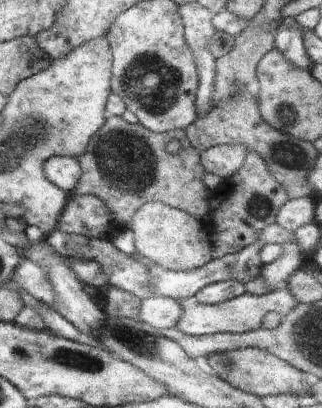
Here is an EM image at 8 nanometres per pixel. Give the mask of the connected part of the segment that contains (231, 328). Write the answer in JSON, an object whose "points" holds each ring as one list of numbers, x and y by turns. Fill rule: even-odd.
{"points":[[286,285,262,295,242,294,218,305,200,304,195,299,188,299,180,303,185,307,185,313,176,328,191,336,219,334,222,332,241,334,255,330,262,325,262,319,264,319,266,313,276,311,278,315,285,318,298,304,302,304]]}

